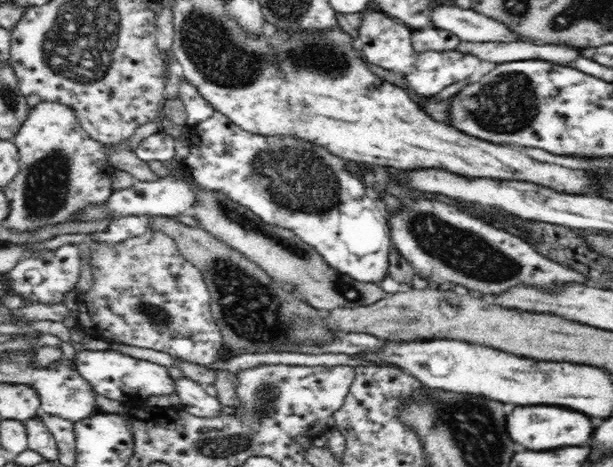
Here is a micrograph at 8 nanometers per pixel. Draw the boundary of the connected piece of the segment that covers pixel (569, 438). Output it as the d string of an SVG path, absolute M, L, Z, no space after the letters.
M518 406L506 418L506 426L510 438L528 450L554 450L562 446L580 446L590 442L594 434L588 416L574 410L556 408L556 406Z

